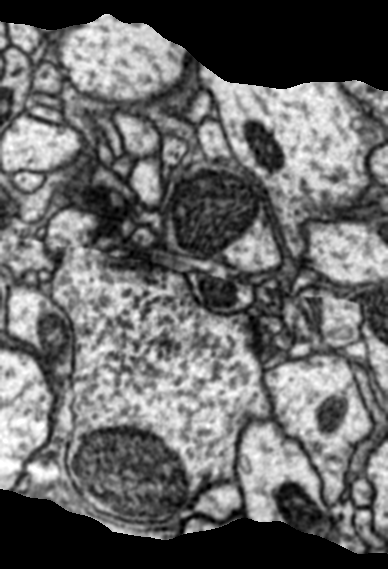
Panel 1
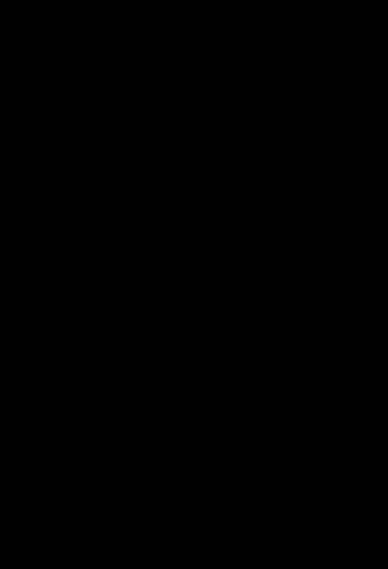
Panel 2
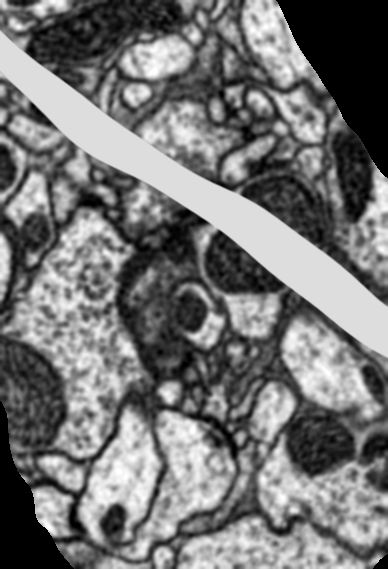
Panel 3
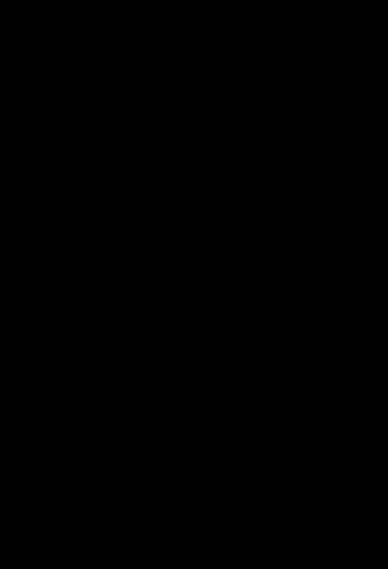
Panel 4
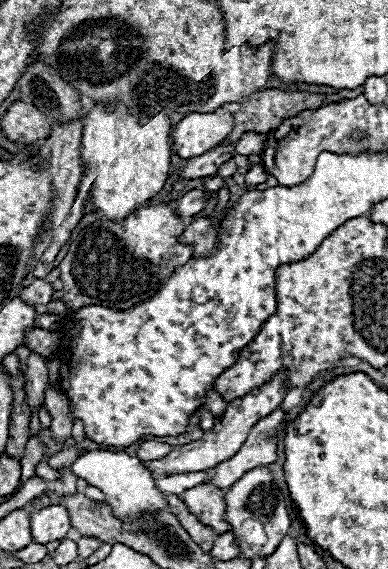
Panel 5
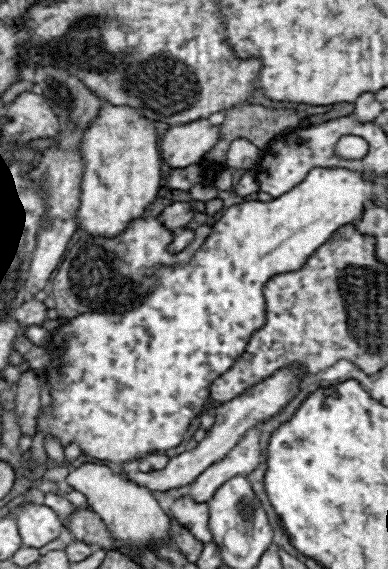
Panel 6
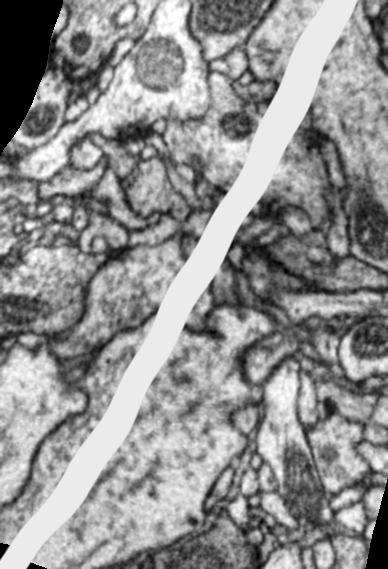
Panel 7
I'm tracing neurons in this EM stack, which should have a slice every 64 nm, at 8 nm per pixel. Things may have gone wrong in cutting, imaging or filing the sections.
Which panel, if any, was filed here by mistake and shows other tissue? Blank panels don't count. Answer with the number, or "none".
7

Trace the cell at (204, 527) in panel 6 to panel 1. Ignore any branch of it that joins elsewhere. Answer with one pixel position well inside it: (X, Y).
(25, 250)

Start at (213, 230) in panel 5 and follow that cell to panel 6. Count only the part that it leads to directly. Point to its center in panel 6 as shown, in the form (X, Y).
(181, 242)

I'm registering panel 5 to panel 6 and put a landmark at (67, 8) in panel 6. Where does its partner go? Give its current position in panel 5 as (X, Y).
(58, 21)

